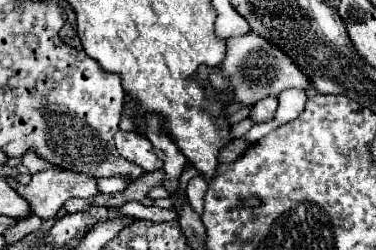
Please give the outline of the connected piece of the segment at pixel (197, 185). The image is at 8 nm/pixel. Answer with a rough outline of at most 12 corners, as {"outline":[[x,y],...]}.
{"outline":[[202,179],[188,183],[188,201],[198,215],[204,211],[208,185]]}

